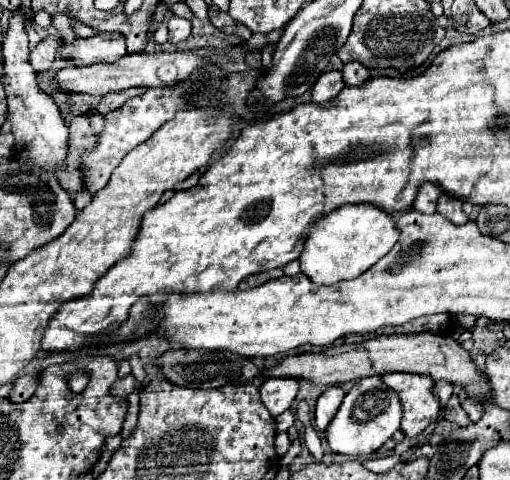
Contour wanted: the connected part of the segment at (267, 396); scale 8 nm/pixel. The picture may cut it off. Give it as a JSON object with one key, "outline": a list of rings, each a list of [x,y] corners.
{"outline":[[[273,377],[261,385],[261,401],[265,403],[265,407],[273,417],[279,417],[293,405],[297,391],[299,391],[297,379]]]}

